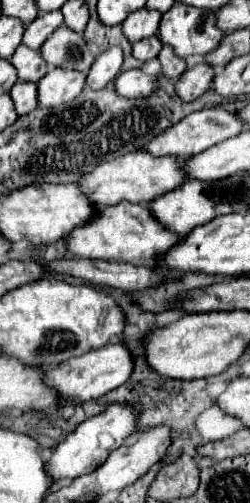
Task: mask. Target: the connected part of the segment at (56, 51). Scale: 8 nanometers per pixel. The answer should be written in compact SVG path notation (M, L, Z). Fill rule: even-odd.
M66 25L58 27L58 31L54 31L54 35L46 39L46 43L40 47L40 53L48 65L78 69L84 73L90 71L96 59L82 35L70 31Z

